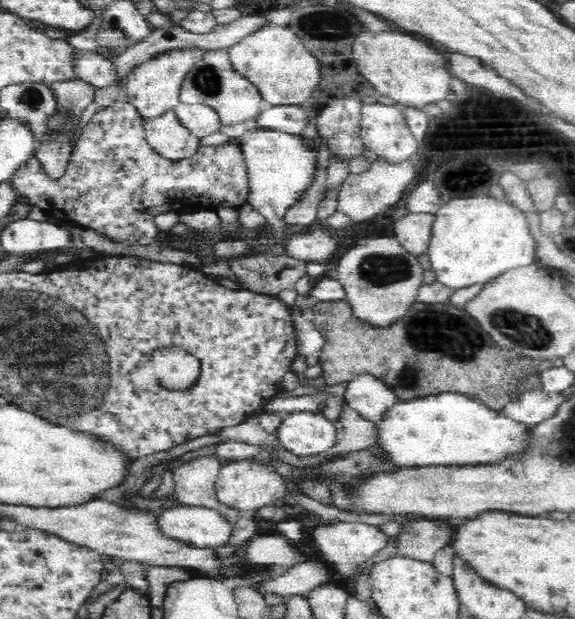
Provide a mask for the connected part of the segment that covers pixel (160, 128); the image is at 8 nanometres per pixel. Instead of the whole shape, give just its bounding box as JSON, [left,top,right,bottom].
[142,109,201,161]

